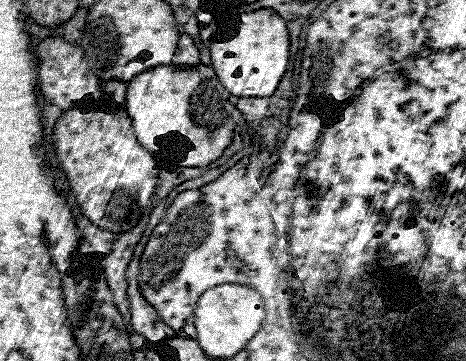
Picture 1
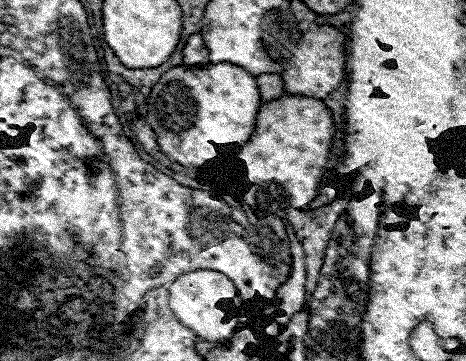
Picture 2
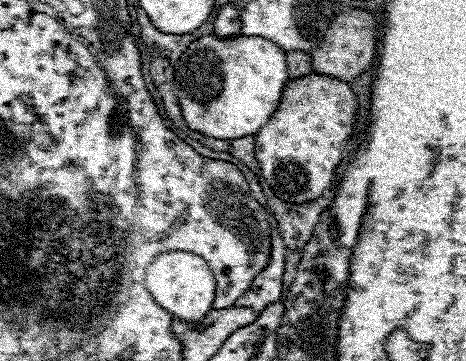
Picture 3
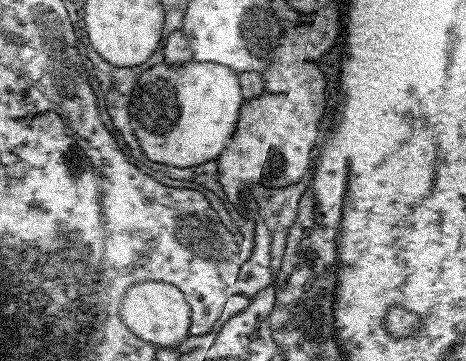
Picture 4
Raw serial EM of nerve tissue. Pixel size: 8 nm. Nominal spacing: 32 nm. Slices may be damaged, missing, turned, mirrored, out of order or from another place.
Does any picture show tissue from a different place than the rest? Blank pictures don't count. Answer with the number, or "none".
none

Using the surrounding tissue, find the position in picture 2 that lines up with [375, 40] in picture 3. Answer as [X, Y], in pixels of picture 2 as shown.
[343, 55]

